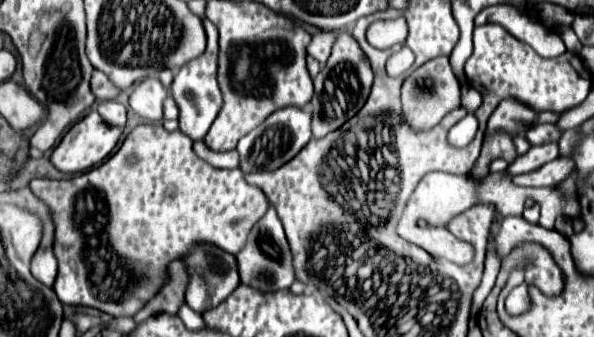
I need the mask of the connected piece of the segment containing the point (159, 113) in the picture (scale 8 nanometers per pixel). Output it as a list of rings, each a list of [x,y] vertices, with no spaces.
[[[149,77],[133,87],[129,95],[129,105],[147,123],[159,123],[163,121],[165,97],[167,89],[161,85],[161,81],[157,77]]]

